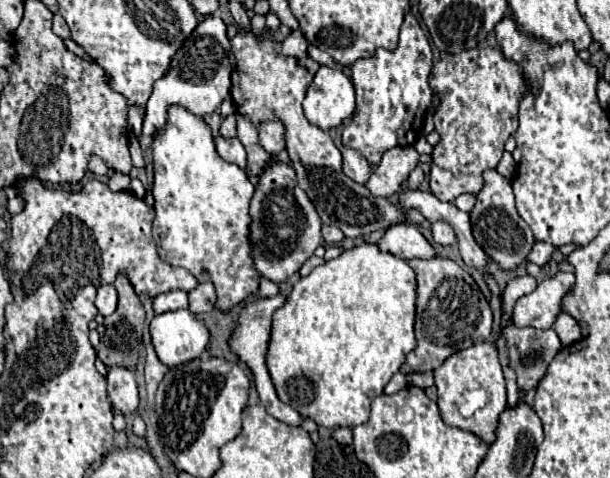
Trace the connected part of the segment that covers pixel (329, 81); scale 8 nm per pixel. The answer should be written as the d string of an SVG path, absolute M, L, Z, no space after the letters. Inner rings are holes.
M321 65L303 101L305 117L327 131L345 123L355 111L355 87L339 67Z

